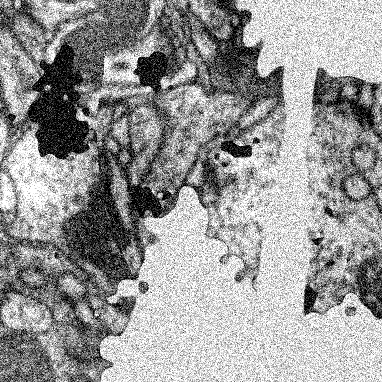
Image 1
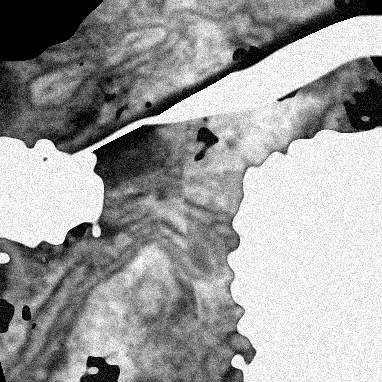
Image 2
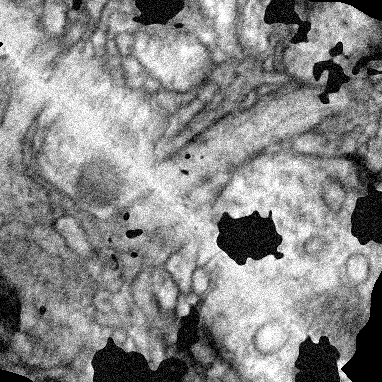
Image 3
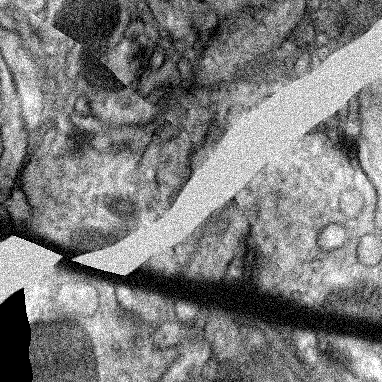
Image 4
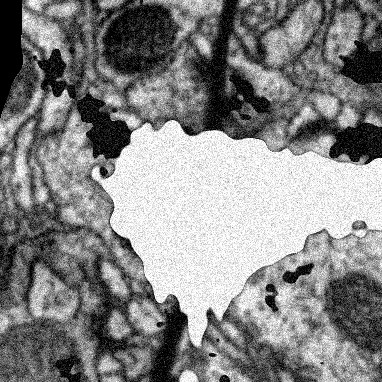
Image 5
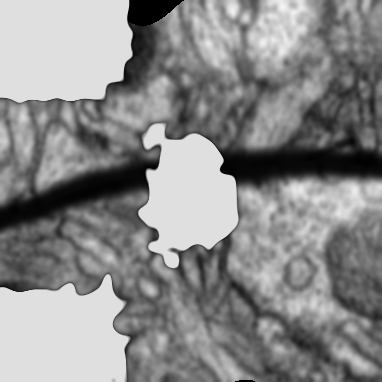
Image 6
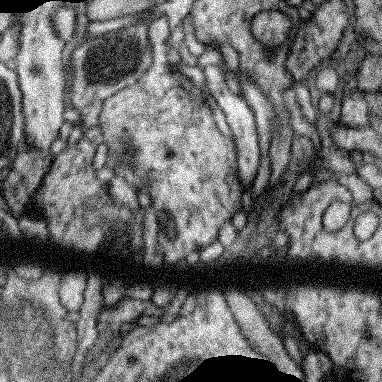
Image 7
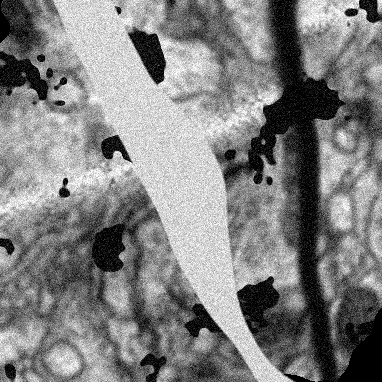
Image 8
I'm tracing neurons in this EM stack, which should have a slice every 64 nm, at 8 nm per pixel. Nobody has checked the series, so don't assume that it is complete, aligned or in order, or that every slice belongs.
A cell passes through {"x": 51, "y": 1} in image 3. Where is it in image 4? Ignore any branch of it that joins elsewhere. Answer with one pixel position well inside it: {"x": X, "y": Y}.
{"x": 15, "y": 140}

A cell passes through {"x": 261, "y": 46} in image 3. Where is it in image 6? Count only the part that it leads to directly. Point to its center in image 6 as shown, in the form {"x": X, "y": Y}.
{"x": 221, "y": 59}

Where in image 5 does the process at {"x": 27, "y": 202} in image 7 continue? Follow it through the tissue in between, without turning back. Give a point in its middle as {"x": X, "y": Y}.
{"x": 52, "y": 37}

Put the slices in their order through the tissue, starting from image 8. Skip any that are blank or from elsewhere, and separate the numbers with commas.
8, 7, 2, 5, 1, 4, 6, 3

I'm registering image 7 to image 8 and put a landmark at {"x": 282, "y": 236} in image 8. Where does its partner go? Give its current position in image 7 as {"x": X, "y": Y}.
{"x": 137, "y": 128}

